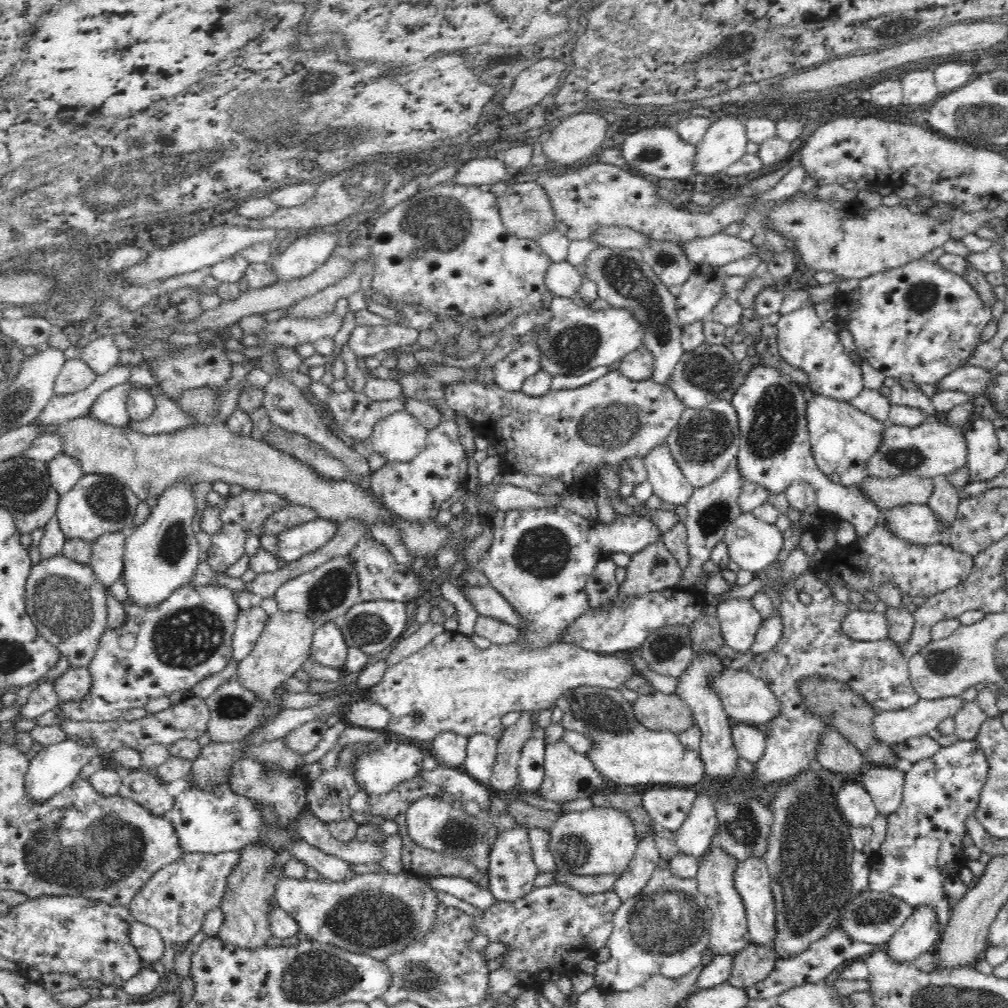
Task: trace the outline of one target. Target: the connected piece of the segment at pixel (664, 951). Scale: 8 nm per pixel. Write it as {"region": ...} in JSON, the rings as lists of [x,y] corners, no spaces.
{"region":[[[656,868],[647,885],[636,896],[621,903],[616,910],[613,931],[605,946],[610,950],[610,957],[596,964],[595,985],[608,995],[632,990],[655,974],[668,978],[680,978],[688,974],[689,970],[699,965],[702,952],[707,949],[711,920],[712,911],[706,896],[700,892],[696,878],[680,878],[672,875],[669,868]]]}

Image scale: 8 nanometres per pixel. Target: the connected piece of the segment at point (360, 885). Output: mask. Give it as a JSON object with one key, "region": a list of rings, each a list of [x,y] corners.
{"region":[[[372,872],[338,882],[319,882],[316,879],[306,880],[296,875],[285,875],[276,883],[274,900],[284,912],[294,918],[302,937],[384,961],[394,952],[402,952],[408,944],[421,941],[433,930],[439,904],[436,892],[421,876],[407,872]]]}

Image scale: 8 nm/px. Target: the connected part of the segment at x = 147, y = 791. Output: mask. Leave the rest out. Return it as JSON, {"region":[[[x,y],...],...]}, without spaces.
{"region":[[[128,771],[120,788],[119,796],[140,804],[152,814],[166,816],[174,806],[175,798],[166,792],[166,786],[148,771]]]}

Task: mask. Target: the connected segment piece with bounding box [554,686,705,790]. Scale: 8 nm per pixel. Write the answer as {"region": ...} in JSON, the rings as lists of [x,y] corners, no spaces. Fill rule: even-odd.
{"region":[[[577,686],[564,691],[554,706],[564,712],[560,724],[566,731],[591,738],[593,748],[586,754],[604,779],[634,790],[646,784],[690,786],[705,778],[700,753],[687,750],[676,734],[666,730],[649,730],[636,721],[632,706],[624,700],[621,689]]]}

